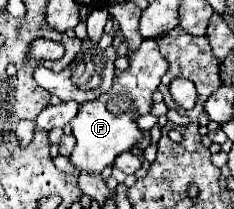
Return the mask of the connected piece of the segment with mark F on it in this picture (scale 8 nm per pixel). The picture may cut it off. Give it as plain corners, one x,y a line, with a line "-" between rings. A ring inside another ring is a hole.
148,38
130,56
130,70
118,72
114,78
114,86
106,94
80,106
76,118
70,122
72,134
76,138
74,152
70,154
70,162
74,168
88,174
100,174
104,168
114,164
118,154
130,150
142,138
136,116
150,112
152,92
158,88
166,68
168,62
160,56
156,40

